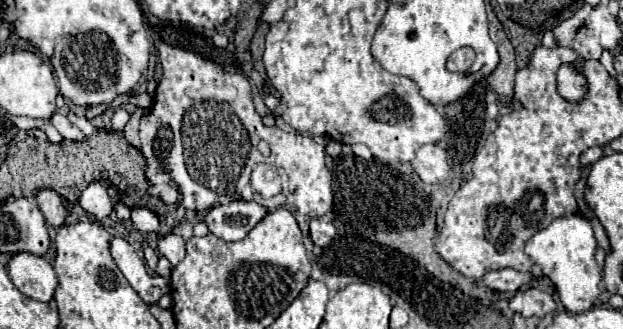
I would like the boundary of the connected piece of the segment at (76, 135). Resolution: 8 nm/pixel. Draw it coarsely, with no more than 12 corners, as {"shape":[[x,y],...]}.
{"shape":[[54,114],[50,122],[72,142],[84,142],[86,136],[66,116]]}

